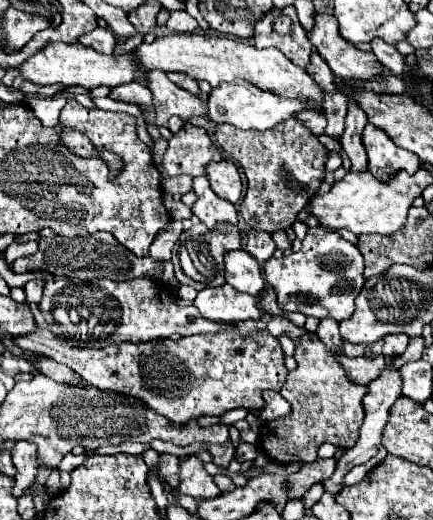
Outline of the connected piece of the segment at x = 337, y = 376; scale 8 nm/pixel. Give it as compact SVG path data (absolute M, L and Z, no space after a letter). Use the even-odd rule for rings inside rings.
M303 333L303 337L299 337L295 359L297 369L289 373L281 389L281 395L293 405L293 411L289 417L279 419L279 427L265 423L265 429L261 429L259 435L261 451L275 463L313 463L319 459L317 449L325 441L349 449L355 445L359 429L363 425L363 397L367 389L347 379L333 353L325 349L315 333Z

